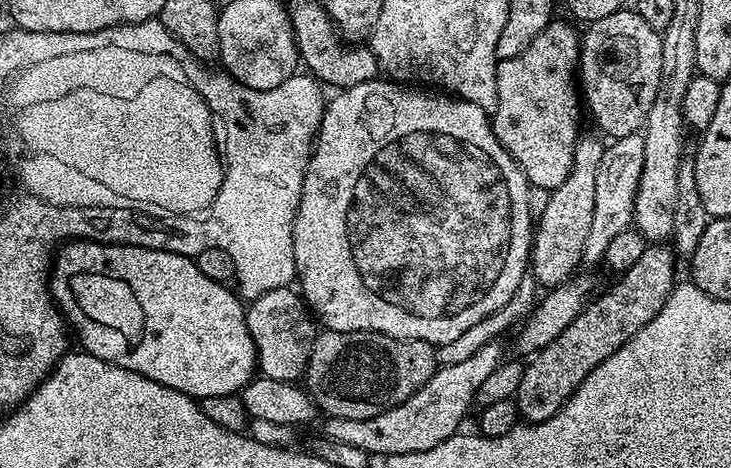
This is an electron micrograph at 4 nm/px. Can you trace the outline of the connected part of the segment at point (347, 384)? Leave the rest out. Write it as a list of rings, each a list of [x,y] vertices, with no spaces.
[[[321,331],[310,350],[308,369],[303,379],[308,380],[306,391],[317,409],[331,418],[374,418],[410,398],[437,370],[436,348],[421,340],[399,340],[377,332],[329,332]]]

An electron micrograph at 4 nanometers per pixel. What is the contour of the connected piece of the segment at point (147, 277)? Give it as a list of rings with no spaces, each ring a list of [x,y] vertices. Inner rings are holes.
[[[98,239],[94,240],[73,240],[71,242],[65,243],[65,248],[61,247],[59,251],[55,253],[54,256],[54,271],[50,276],[50,291],[52,294],[52,299],[56,301],[61,312],[64,313],[64,319],[70,325],[71,331],[76,332],[80,335],[80,340],[82,343],[83,351],[89,352],[91,356],[97,356],[102,358],[106,362],[110,362],[114,366],[122,366],[126,370],[134,370],[138,374],[142,374],[146,378],[150,378],[154,382],[158,382],[162,386],[170,386],[174,390],[178,390],[182,394],[195,398],[197,401],[205,400],[211,396],[217,396],[218,394],[236,394],[239,393],[254,377],[258,372],[258,365],[256,362],[256,347],[254,346],[254,338],[250,336],[250,330],[248,329],[248,314],[245,305],[242,303],[240,305],[240,300],[231,292],[231,287],[228,284],[219,284],[214,282],[210,278],[206,278],[206,274],[202,274],[202,270],[198,270],[195,259],[191,255],[182,252],[167,252],[166,250],[154,250],[153,248],[143,248],[142,246],[126,246],[125,244],[114,244],[111,242],[101,242]]]

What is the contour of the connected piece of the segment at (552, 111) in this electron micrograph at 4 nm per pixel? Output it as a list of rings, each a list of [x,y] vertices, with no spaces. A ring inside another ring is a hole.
[[[553,19],[518,58],[506,58],[496,66],[498,102],[490,116],[492,133],[534,188],[553,189],[566,182],[574,162],[576,142],[582,135],[582,104],[578,99],[582,36],[564,20]]]

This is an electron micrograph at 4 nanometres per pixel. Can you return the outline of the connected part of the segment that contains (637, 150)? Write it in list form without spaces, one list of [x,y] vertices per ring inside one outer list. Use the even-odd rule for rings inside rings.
[[[637,134],[612,140],[602,154],[602,162],[598,162],[596,188],[594,190],[594,218],[590,222],[590,235],[586,237],[586,250],[583,263],[588,266],[600,264],[606,254],[606,246],[618,234],[633,227],[634,198],[638,190],[638,178],[642,178],[642,162],[646,155],[644,137]]]

